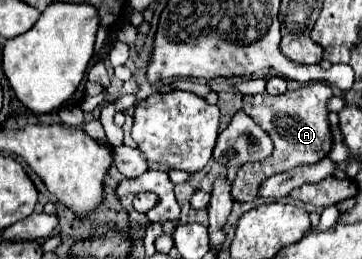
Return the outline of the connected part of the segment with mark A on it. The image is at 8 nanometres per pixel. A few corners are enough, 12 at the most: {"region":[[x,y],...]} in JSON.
{"region":[[325,83],[245,95],[243,111],[273,139],[245,163],[235,201],[259,183],[331,151]]}

